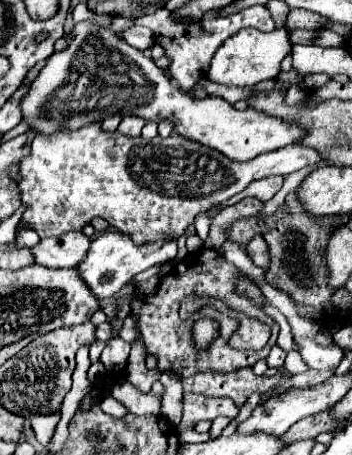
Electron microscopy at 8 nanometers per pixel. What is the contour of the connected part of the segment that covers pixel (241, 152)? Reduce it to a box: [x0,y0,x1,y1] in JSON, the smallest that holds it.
[23,16,305,162]

